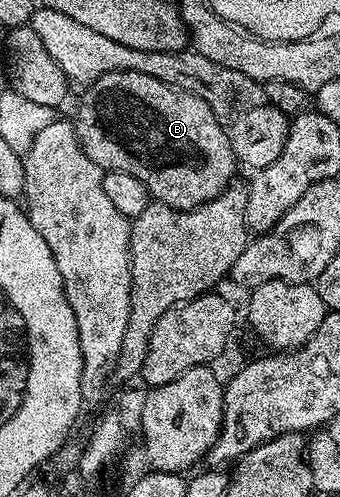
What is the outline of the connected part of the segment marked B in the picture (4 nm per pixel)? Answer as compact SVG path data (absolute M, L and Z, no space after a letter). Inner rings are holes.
M112 72L111 74L103 74L93 85L84 89L80 93L80 96L81 105L77 108L75 127L77 129L77 137L87 154L87 158L91 158L91 162L95 162L105 172L135 174L135 178L139 178L139 182L143 182L147 186L150 197L156 203L166 204L172 208L178 208L180 212L186 212L189 208L198 208L200 204L211 202L219 193L224 192L234 179L233 168L235 169L235 157L226 125L220 124L217 121L215 114L211 110L211 106L207 106L207 102L203 102L203 98L199 98L182 88L176 88L170 84L159 82L159 78L151 78L151 74L139 74L138 72Z

